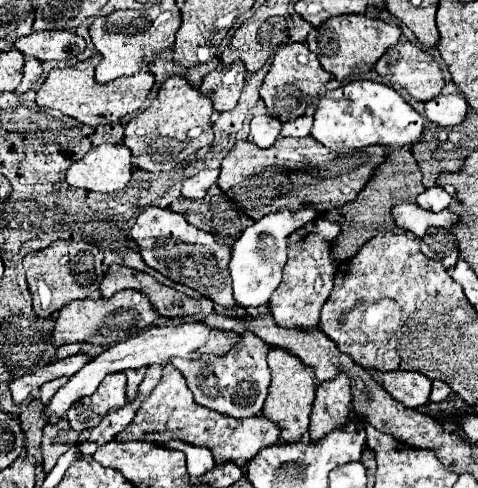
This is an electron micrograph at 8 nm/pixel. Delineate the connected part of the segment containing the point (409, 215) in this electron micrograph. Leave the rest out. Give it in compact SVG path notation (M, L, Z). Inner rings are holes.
M401 204L395 208L393 212L397 224L409 232L413 232L415 236L423 236L431 226L445 226L445 228L451 228L455 224L455 216L449 212L449 210L441 210L439 214L437 212L429 212L429 210L423 210L419 208L417 204Z

